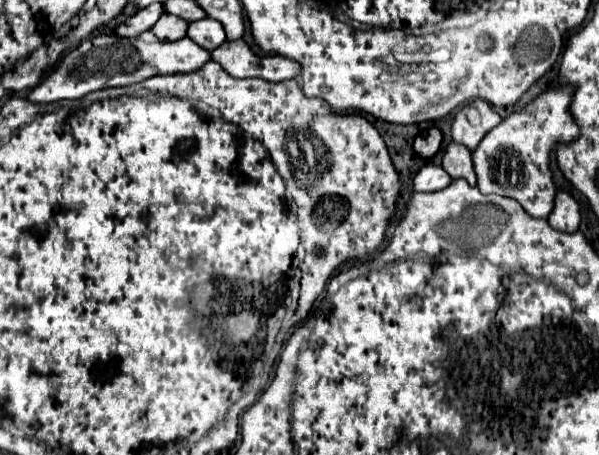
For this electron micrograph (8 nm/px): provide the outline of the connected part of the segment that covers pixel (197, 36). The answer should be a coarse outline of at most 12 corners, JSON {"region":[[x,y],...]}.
{"region":[[205,17],[187,35],[207,51],[227,39],[223,25]]}

